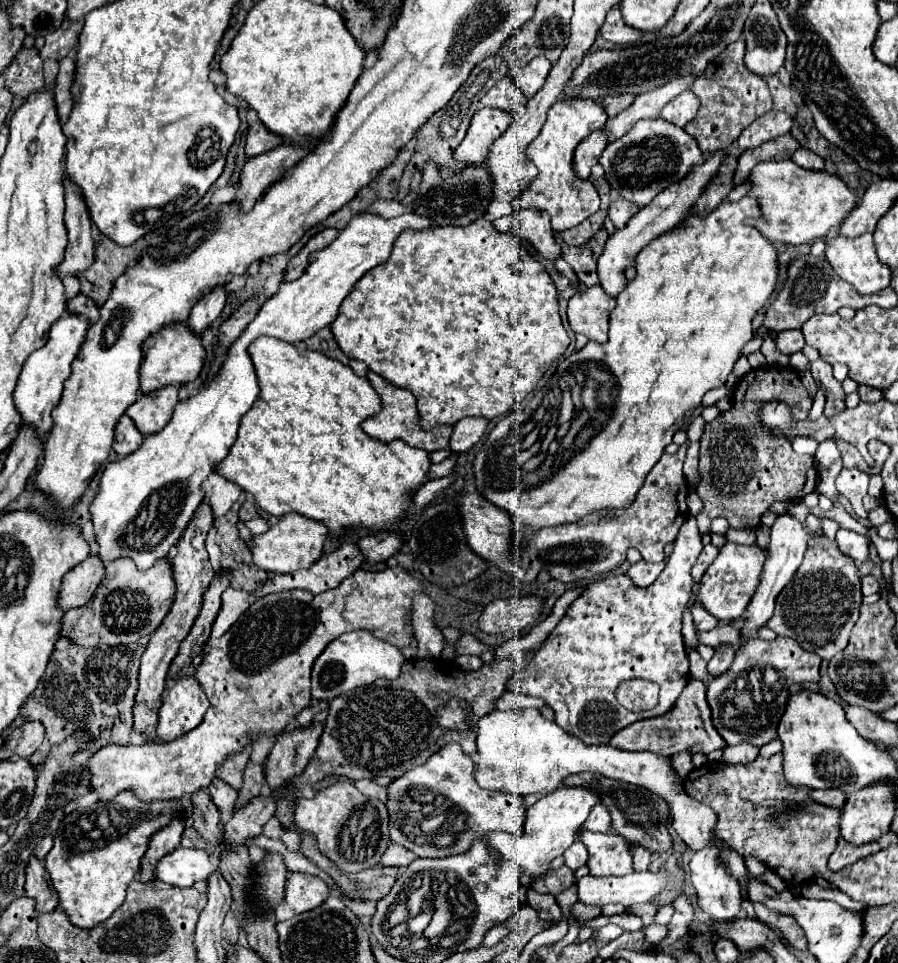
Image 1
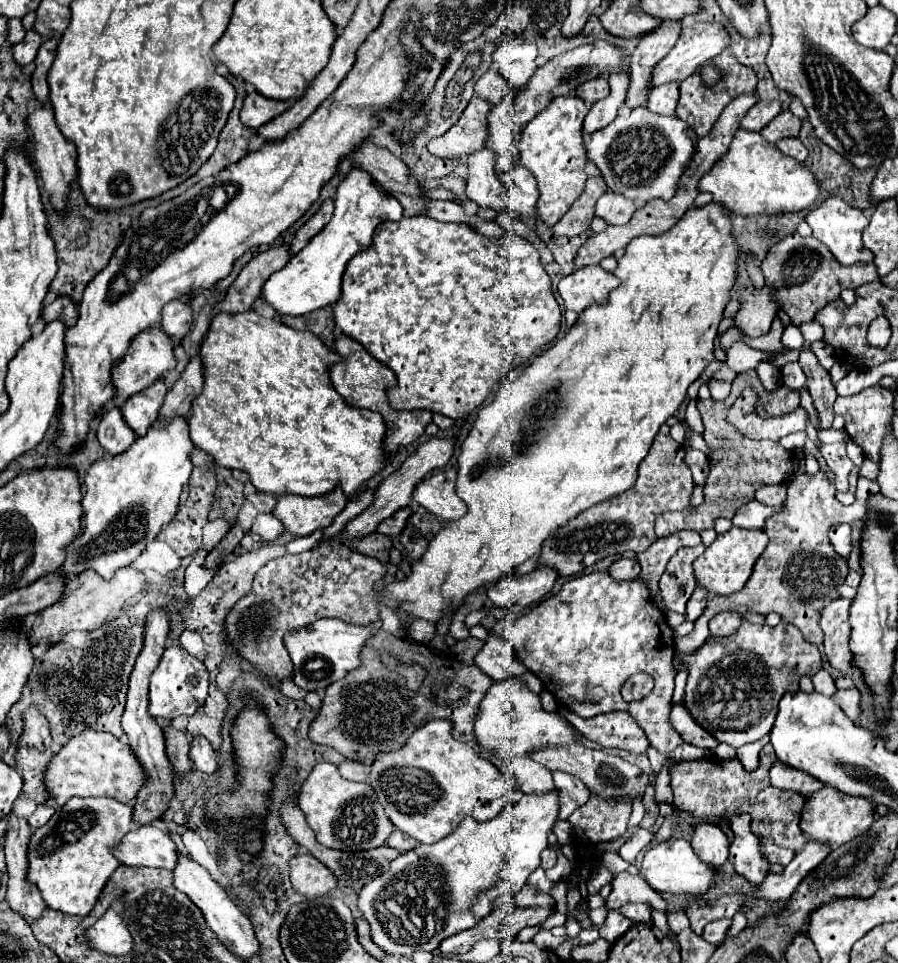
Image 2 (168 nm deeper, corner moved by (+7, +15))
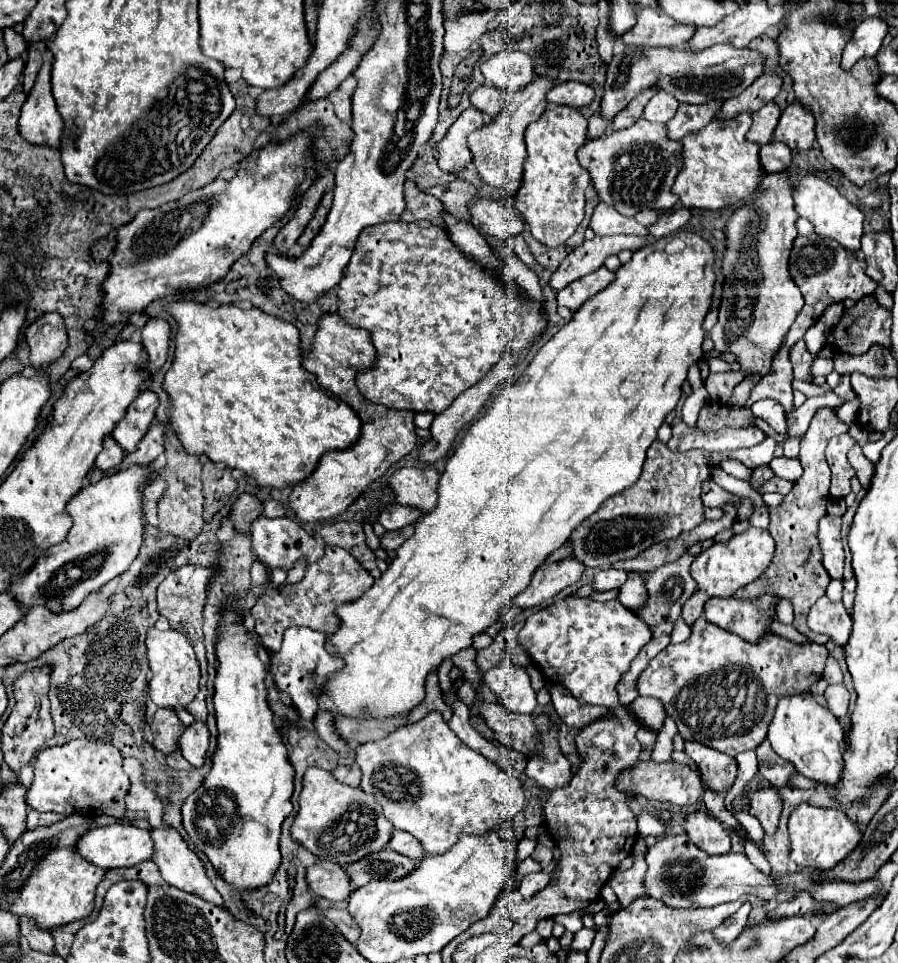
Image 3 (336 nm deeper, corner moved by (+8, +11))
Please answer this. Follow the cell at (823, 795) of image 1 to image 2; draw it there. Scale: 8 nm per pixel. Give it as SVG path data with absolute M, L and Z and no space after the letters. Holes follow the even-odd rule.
M775 761L771 767L771 783L779 789L797 791L803 797L811 797L823 787L821 781L817 781L815 777L809 777L807 773L801 773L799 769L793 769L781 761Z

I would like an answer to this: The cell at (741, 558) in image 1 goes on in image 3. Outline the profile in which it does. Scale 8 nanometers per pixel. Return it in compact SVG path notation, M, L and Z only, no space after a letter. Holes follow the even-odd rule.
M750 527L748 531L744 531L741 534L735 534L729 541L726 541L726 543L714 543L710 549L702 551L702 553L694 559L694 563L692 563L692 567L690 567L690 569L692 569L692 577L694 577L694 581L696 581L698 585L696 592L686 601L682 608L682 619L686 621L687 625L691 626L698 617L703 615L704 605L710 598L732 597L740 587L744 587L744 585L752 583L754 579L758 579L758 577L764 573L764 569L768 567L768 563L772 561L772 555L774 555L774 539L770 537L768 531L764 531L764 529L754 529L754 527Z

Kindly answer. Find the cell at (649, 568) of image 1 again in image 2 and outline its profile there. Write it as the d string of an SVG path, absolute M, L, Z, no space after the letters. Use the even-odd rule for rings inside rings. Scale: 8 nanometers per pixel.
M617 559L615 563L611 563L609 567L609 575L617 581L631 581L631 579L637 579L641 567L635 559Z

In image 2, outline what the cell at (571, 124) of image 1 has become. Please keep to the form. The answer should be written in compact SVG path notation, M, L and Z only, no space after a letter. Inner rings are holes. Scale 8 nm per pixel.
M557 97L549 109L541 111L533 121L523 129L519 151L521 163L535 175L539 201L537 201L537 219L547 227L553 227L575 203L575 199L585 189L585 147L583 147L583 119L589 113L589 107L579 97Z

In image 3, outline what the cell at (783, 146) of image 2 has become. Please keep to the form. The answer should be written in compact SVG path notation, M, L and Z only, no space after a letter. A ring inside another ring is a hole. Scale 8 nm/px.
M770 141L760 151L760 163L766 173L778 173L792 165L792 151L780 141Z

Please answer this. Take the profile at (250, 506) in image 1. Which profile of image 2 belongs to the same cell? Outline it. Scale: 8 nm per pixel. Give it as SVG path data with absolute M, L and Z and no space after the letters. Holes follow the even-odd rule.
M253 493L247 499L257 507L259 513L271 513L275 509L275 503L277 503L277 499L273 495L267 495L267 493Z

